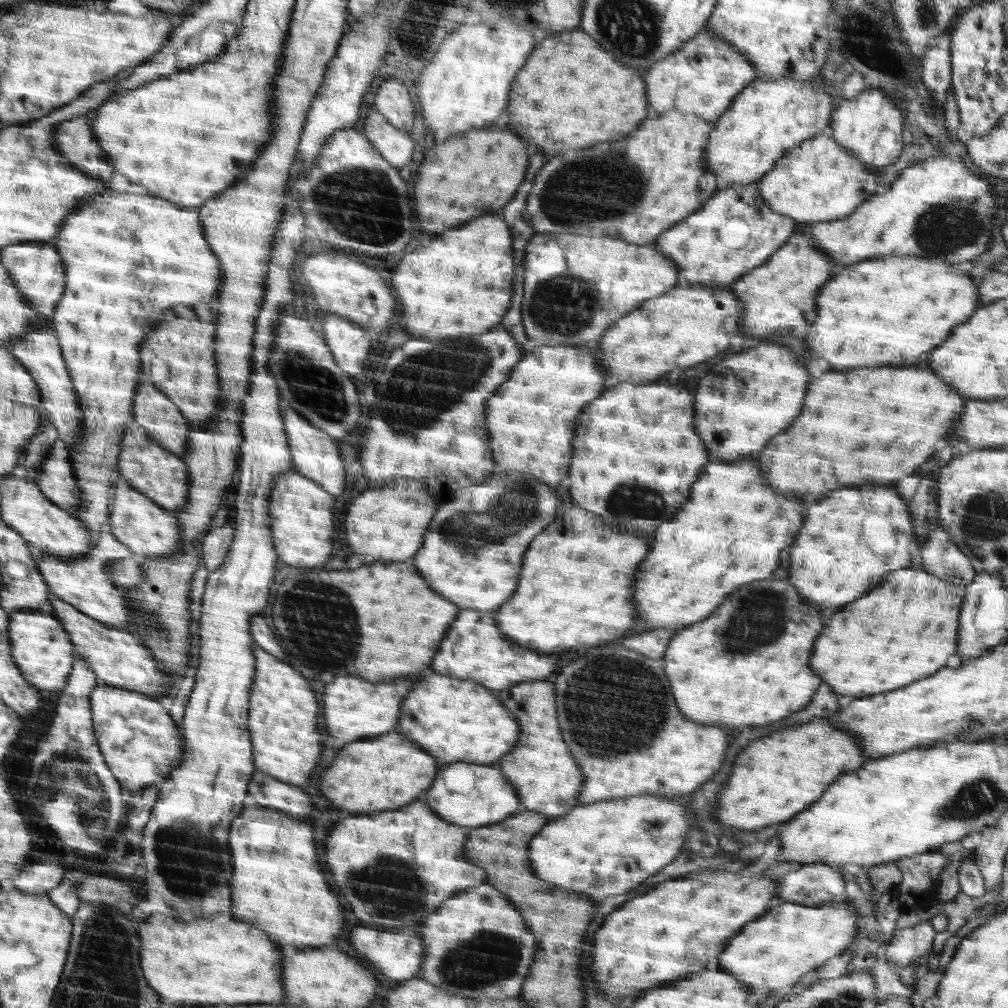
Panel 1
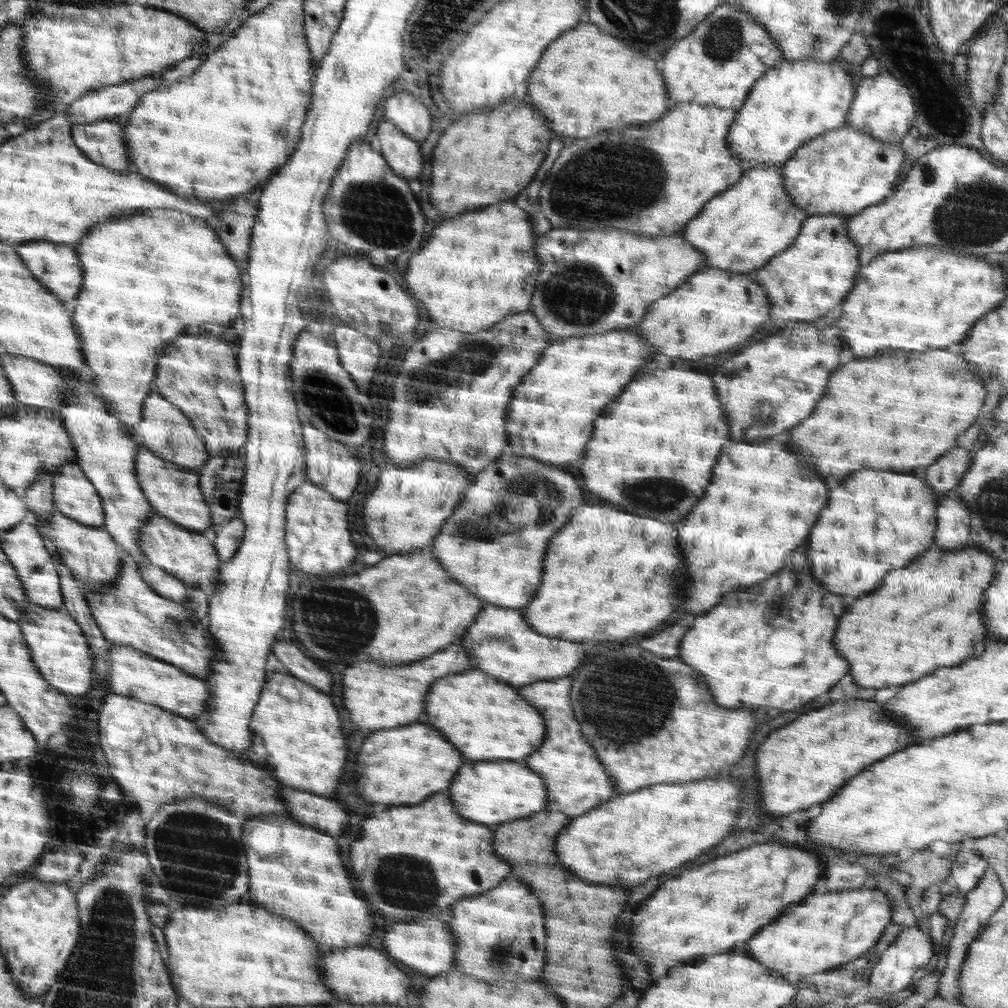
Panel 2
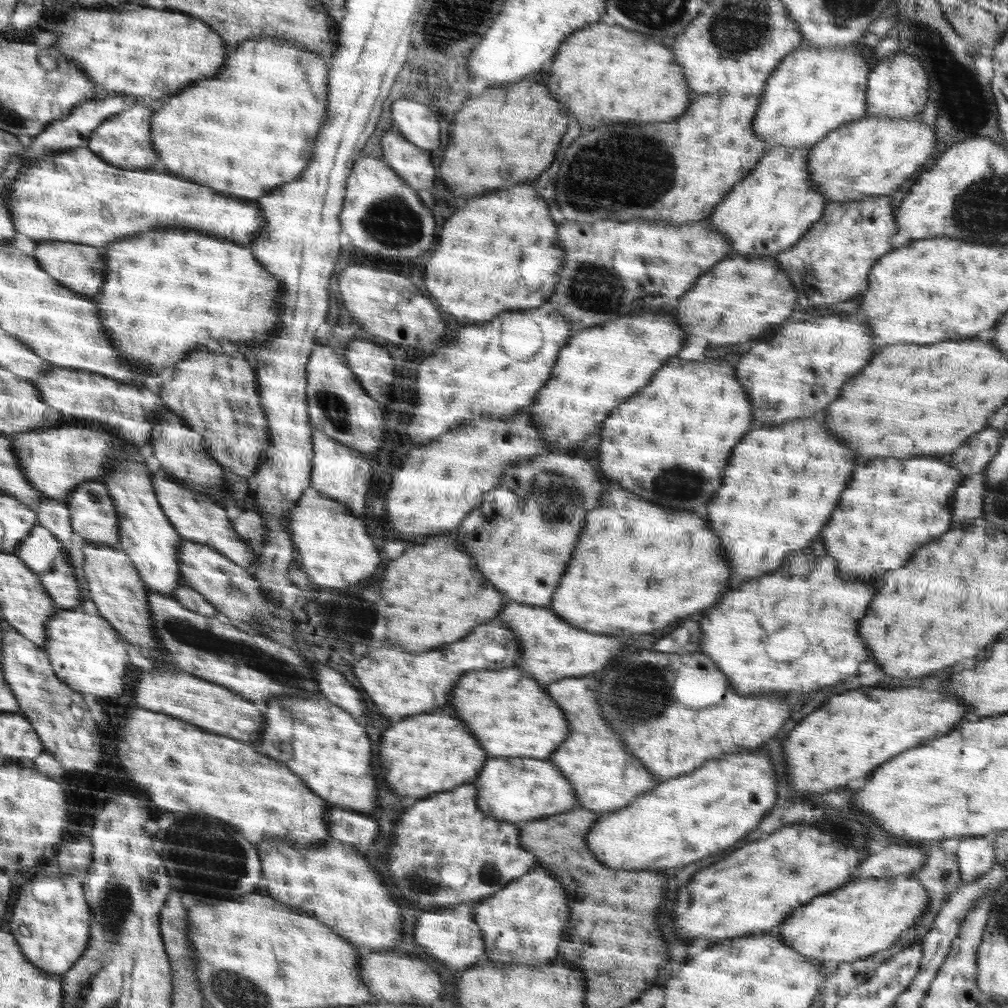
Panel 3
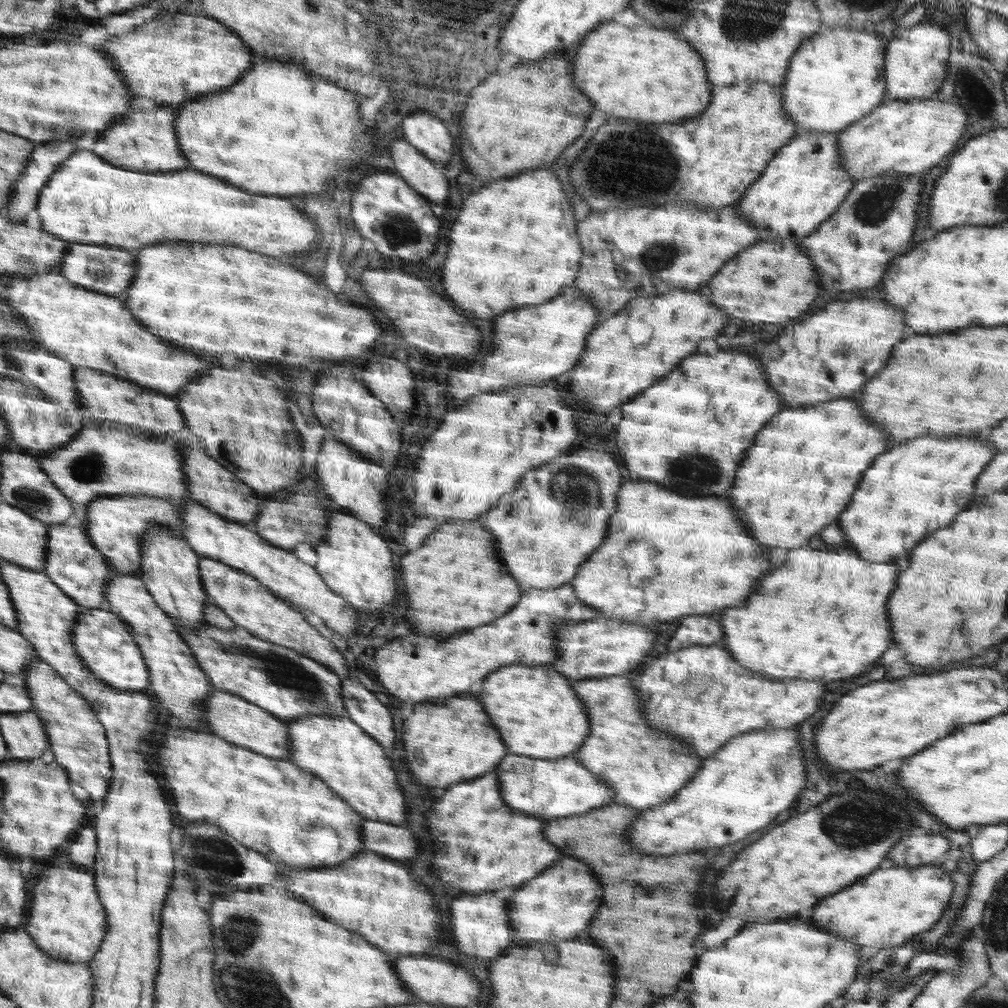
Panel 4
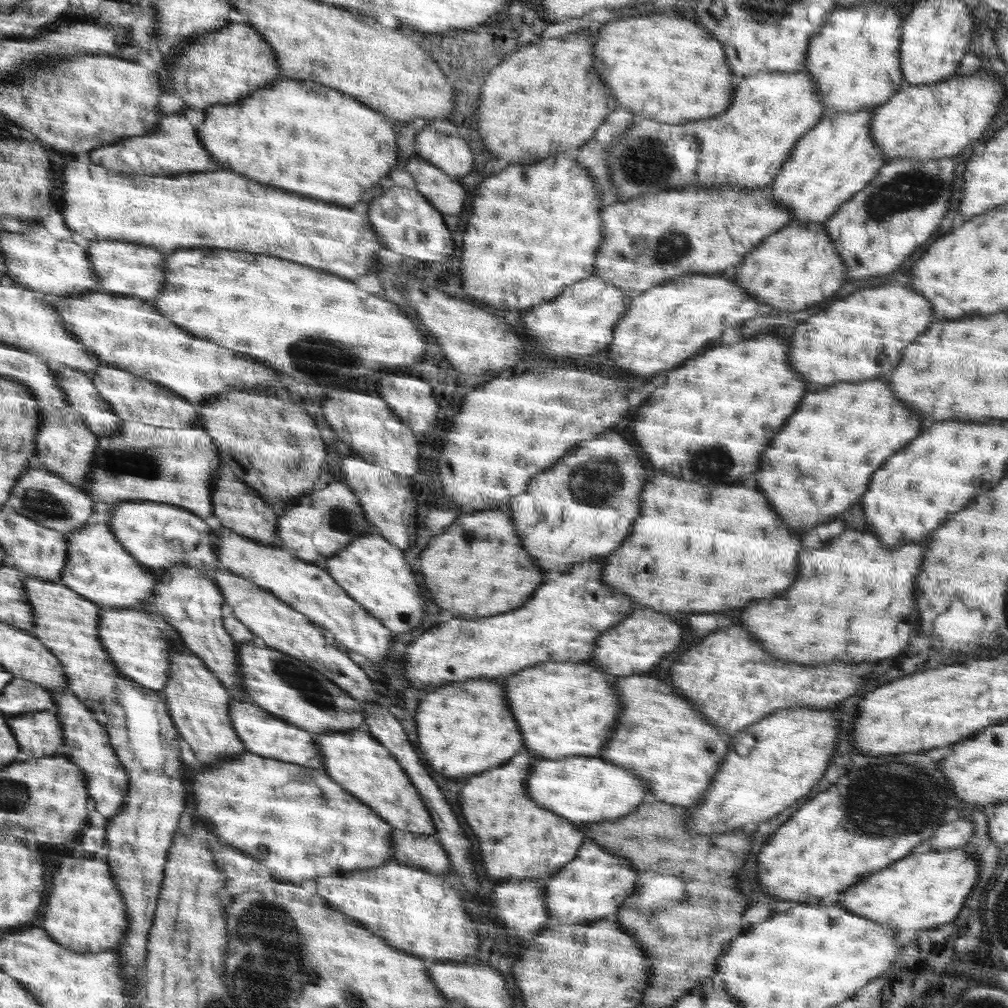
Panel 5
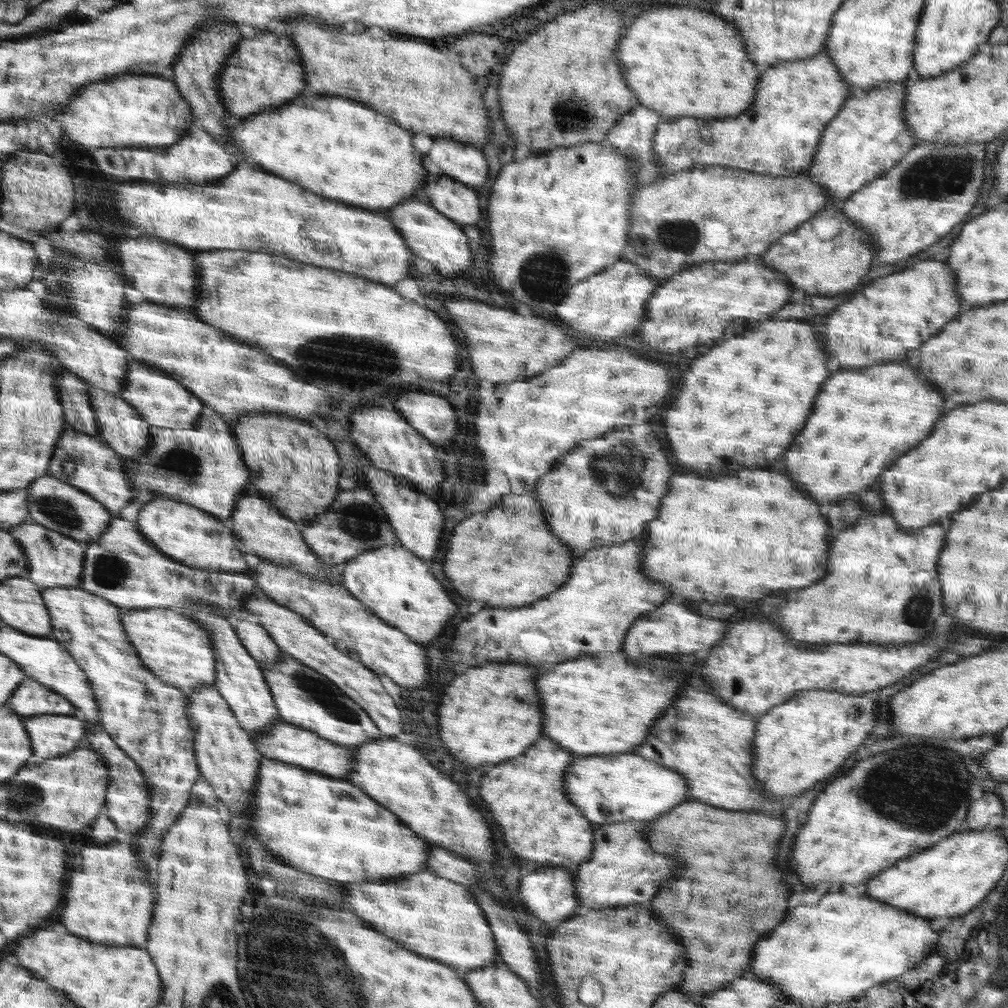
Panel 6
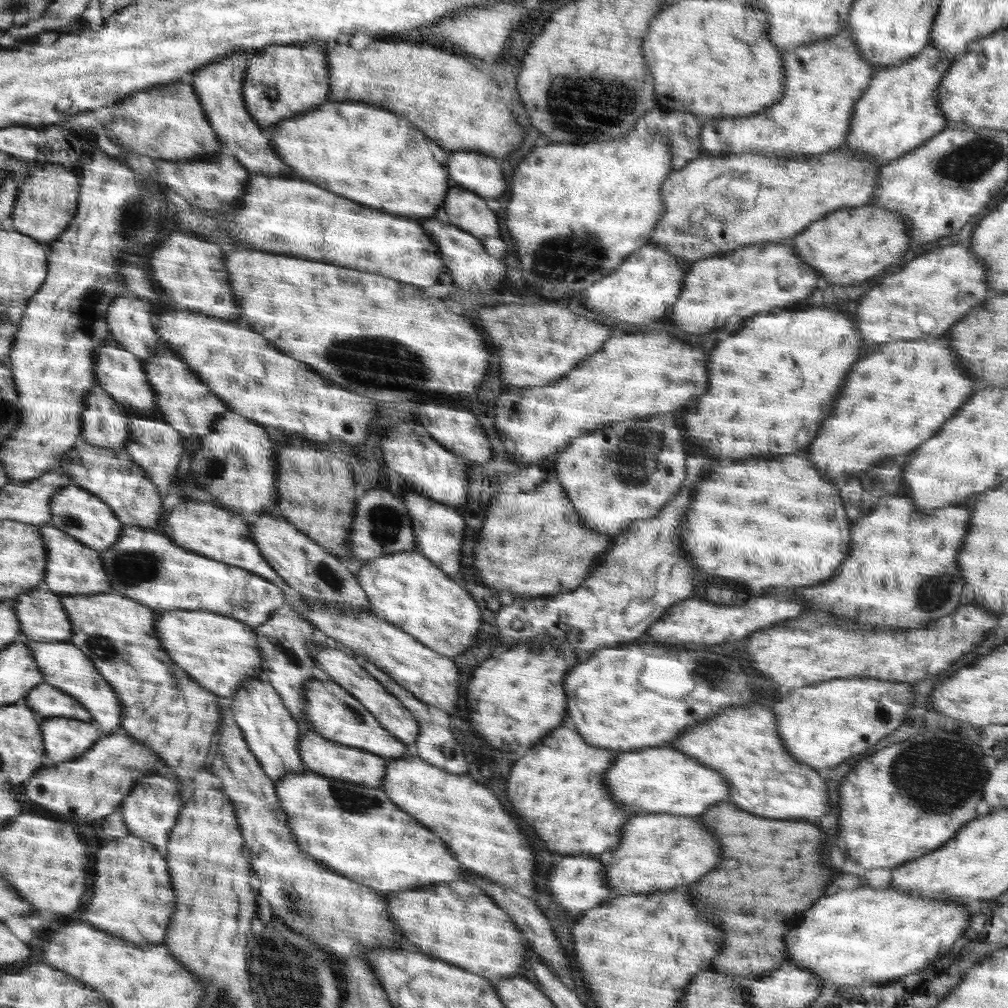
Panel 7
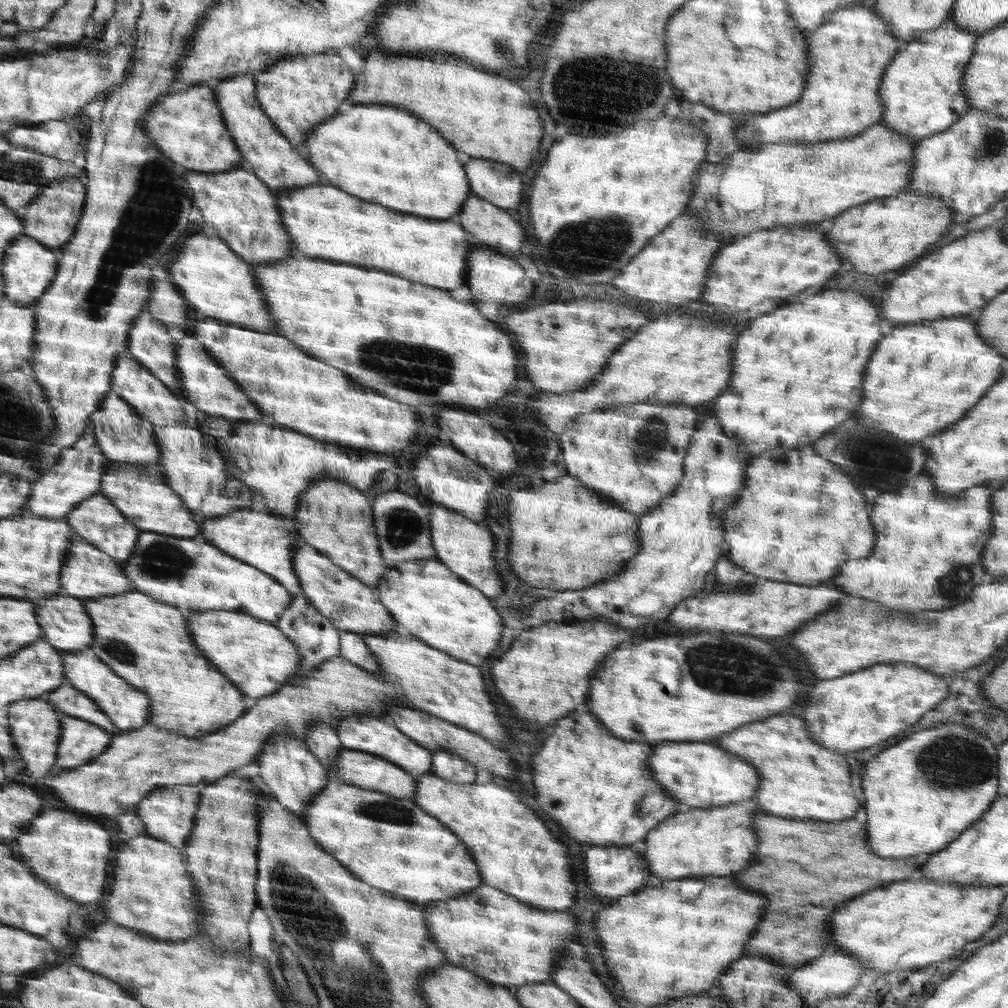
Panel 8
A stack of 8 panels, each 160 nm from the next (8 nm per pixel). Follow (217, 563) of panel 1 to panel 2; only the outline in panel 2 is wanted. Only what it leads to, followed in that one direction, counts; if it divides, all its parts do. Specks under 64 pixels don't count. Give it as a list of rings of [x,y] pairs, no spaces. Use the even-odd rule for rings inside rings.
[[[238,516],[219,526],[212,537],[218,558],[222,563],[229,563],[240,548],[245,536],[245,522]]]

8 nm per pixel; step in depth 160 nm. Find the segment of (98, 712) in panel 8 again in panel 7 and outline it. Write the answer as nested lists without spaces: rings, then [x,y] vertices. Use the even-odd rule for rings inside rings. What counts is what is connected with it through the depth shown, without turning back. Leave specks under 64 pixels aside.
[[[45,682],[30,690],[28,696],[22,701],[32,707],[41,719],[46,716],[64,716],[64,718],[84,720],[84,722],[93,720],[89,711],[73,695],[66,694],[65,691]]]

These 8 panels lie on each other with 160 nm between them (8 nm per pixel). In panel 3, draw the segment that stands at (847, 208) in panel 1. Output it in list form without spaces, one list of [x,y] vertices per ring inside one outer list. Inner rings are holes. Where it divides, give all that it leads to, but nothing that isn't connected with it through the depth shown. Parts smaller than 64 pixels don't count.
[[[915,114],[908,118],[886,118],[884,116],[865,116],[860,120],[851,122],[849,125],[841,126],[840,128],[833,130],[824,138],[824,140],[817,142],[811,146],[810,158],[809,158],[809,176],[813,186],[821,193],[825,195],[825,200],[829,203],[832,202],[852,202],[853,200],[862,200],[865,196],[880,196],[881,194],[893,194],[902,184],[906,182],[909,177],[916,171],[921,170],[926,160],[932,157],[934,154],[934,136],[935,130],[932,125],[925,125],[921,119],[921,115]]]

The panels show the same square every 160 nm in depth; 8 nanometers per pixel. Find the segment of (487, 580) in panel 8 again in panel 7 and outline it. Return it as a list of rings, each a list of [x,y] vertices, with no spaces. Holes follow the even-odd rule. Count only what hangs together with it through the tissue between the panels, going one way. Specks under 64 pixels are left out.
[[[412,490],[404,494],[406,510],[409,511],[410,518],[413,519],[413,531],[417,539],[417,552],[425,555],[438,567],[445,570],[451,576],[460,576],[464,572],[460,563],[462,554],[462,540],[464,540],[464,519],[456,508],[438,503],[433,499],[418,495]]]

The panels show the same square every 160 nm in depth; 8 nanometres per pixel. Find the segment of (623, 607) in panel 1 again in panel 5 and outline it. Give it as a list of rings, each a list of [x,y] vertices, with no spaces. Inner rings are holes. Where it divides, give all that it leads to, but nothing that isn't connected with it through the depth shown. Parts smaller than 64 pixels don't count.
[[[656,475],[651,478],[644,486],[641,498],[641,516],[633,522],[632,533],[624,540],[620,548],[613,550],[605,556],[605,568],[601,570],[601,582],[608,588],[613,588],[618,592],[623,592],[629,596],[636,608],[652,608],[656,612],[720,612],[720,610],[730,610],[738,606],[748,606],[754,598],[764,599],[774,596],[774,592],[780,592],[784,588],[793,585],[793,580],[797,577],[798,567],[800,566],[800,534],[784,526],[778,518],[770,504],[766,502],[764,495],[750,486],[700,486],[696,482],[686,482],[678,478],[668,478],[668,476]]]

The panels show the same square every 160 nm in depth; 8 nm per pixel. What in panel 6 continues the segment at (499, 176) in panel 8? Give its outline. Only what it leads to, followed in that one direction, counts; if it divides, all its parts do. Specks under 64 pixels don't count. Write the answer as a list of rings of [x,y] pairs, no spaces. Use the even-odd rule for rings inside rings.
[[[440,136],[432,139],[433,144],[426,157],[442,174],[476,188],[486,182],[489,166],[480,148]]]

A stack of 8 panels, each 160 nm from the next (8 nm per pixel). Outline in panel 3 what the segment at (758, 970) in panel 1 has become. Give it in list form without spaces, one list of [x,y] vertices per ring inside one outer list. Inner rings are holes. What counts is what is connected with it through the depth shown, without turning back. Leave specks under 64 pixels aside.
[[[902,875],[892,878],[858,878],[852,880],[841,888],[834,889],[828,893],[823,893],[820,897],[814,898],[808,905],[794,910],[794,912],[788,918],[785,918],[784,922],[782,922],[780,928],[781,940],[785,942],[786,946],[797,950],[802,956],[807,956],[808,958],[811,958],[811,960],[821,960],[821,962],[836,962],[836,968],[838,968],[838,965],[842,965],[843,963],[866,958],[867,956],[881,950],[898,947],[900,936],[902,936],[905,930],[914,926],[916,919],[919,919],[919,916],[926,912],[928,904],[930,904],[928,887],[922,887],[915,878],[908,878],[907,876]]]

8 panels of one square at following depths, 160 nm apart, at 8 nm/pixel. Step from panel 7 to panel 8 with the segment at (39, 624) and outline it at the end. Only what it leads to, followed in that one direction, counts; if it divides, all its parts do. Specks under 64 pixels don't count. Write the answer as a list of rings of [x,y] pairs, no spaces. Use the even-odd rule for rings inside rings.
[[[58,594],[58,598],[46,598],[42,606],[38,606],[37,622],[40,623],[44,639],[61,651],[79,651],[89,649],[94,641],[93,624],[85,609],[83,599]]]

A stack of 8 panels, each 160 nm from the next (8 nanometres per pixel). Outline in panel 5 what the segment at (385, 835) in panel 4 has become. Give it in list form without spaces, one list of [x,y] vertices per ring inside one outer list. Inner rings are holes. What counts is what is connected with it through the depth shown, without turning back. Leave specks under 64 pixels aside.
[[[394,829],[393,832],[392,847],[397,862],[418,866],[421,870],[433,871],[443,877],[453,870],[451,861],[437,837],[400,829]]]

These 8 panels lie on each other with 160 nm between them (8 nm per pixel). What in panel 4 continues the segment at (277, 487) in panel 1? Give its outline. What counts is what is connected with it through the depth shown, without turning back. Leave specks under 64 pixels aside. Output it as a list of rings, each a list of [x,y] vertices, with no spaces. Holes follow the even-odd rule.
[[[334,509],[327,522],[326,541],[318,543],[313,549],[318,561],[316,569],[326,586],[340,594],[355,608],[372,614],[390,612],[398,594],[398,580],[392,564],[392,552],[388,544],[372,532],[370,524],[355,516],[346,516],[346,511]]]

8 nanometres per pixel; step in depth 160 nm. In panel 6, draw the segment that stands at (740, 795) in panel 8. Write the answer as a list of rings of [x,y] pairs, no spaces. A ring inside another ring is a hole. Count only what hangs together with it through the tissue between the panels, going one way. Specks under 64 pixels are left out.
[[[633,752],[581,756],[565,768],[565,793],[569,801],[597,826],[628,820],[650,821],[687,798],[685,778],[667,766]]]

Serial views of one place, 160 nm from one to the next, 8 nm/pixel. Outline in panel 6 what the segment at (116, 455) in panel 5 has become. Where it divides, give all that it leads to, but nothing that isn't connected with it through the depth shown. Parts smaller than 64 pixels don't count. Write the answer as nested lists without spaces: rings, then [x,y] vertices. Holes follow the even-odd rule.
[[[205,407],[195,429],[150,425],[153,441],[149,444],[147,453],[135,461],[121,461],[136,493],[146,488],[157,499],[188,503],[228,521],[238,500],[243,495],[252,493],[249,469],[241,457],[241,449],[233,433],[231,424],[226,422],[224,416]]]

